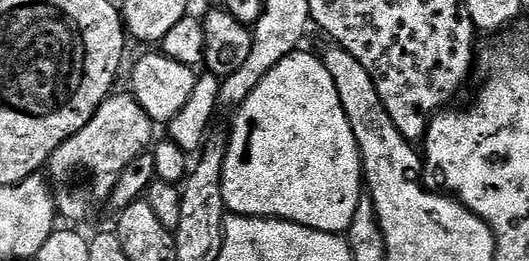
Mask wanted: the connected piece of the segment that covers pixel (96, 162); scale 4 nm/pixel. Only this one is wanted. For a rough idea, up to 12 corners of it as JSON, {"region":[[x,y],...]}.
{"region":[[131,93],[105,98],[46,172],[63,219],[105,205],[155,139]]}

